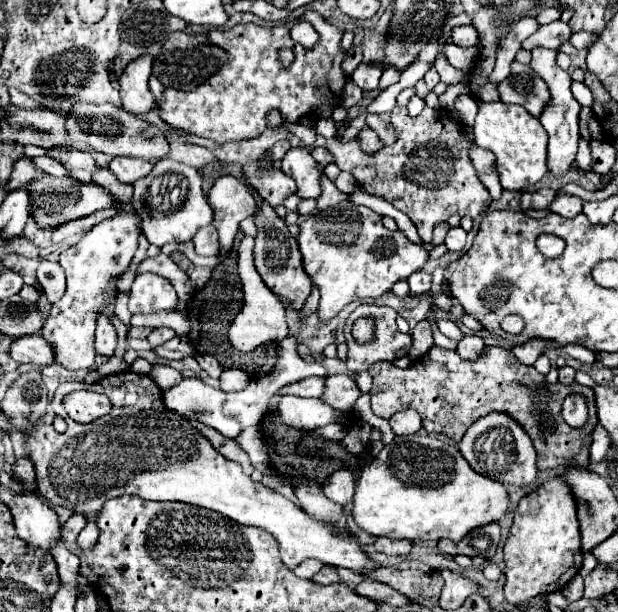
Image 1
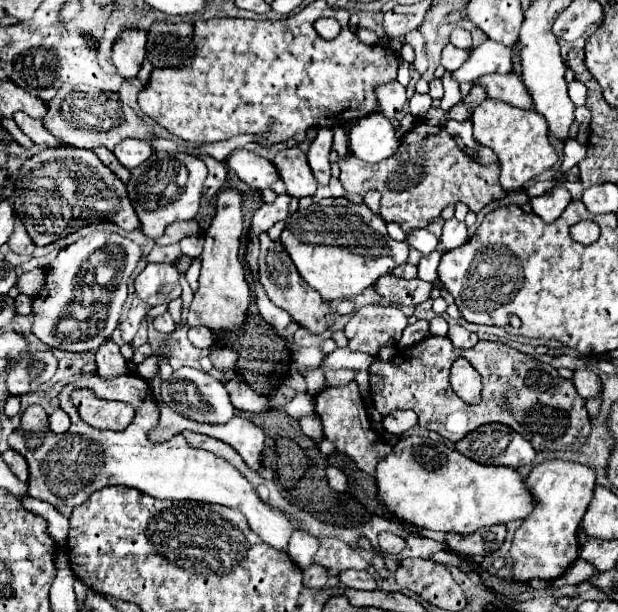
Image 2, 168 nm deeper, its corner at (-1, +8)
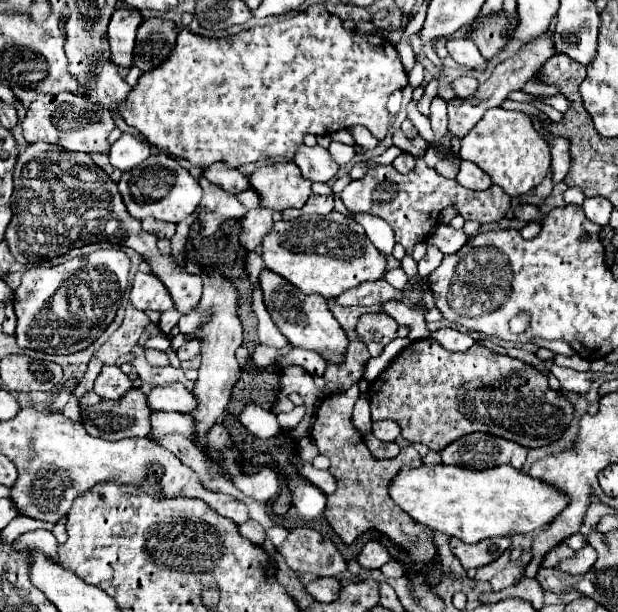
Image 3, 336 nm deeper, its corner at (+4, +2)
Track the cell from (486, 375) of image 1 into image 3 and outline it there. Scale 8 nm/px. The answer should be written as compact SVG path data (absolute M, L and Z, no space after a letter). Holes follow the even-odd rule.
M434 339L412 341L406 349L402 349L396 355L396 359L388 365L388 369L370 383L366 395L372 409L372 421L380 419L398 421L404 439L412 443L414 441L424 443L432 451L442 451L452 441L474 431L492 433L502 439L524 445L528 449L546 447L558 441L568 429L570 421L574 419L574 405L568 401L564 393L548 387L548 377L542 371L534 369L532 365L520 359L498 355L486 349L482 343L474 343L472 349L464 353L452 353L446 351Z

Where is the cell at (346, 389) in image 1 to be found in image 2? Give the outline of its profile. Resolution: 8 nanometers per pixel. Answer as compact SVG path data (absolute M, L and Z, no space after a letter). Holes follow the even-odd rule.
M355 381L347 383L345 387L325 387L317 399L315 399L315 411L323 421L323 433L325 439L329 439L335 445L335 451L341 455L347 455L361 471L367 475L375 475L375 467L389 451L393 451L391 445L385 445L381 437L371 429L365 401L359 395L359 387Z

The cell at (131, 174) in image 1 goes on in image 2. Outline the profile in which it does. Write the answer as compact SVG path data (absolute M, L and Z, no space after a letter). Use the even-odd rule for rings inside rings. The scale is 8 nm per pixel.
M123 139L123 143L117 143L113 153L115 153L115 157L119 159L121 165L125 165L127 169L135 169L143 161L147 161L153 151L151 151L151 145L147 141Z

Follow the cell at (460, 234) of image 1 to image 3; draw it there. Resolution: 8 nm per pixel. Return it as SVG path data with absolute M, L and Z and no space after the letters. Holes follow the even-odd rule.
M438 225L435 232L427 237L426 242L434 245L442 251L442 253L456 253L462 249L462 245L466 244L466 235L462 229L452 229L449 225Z

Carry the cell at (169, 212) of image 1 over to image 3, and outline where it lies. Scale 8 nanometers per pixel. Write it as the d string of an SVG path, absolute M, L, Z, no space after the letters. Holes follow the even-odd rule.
M164 153L150 155L146 161L136 165L136 169L122 173L122 179L118 181L118 189L122 193L128 213L132 217L136 217L136 219L154 217L154 219L170 221L170 223L178 223L178 221L190 217L202 197L200 183L186 169L182 169L172 157L168 157Z

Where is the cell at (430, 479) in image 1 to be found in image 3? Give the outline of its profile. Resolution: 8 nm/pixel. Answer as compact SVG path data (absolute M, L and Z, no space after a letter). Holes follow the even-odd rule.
M422 463L420 467L404 465L390 481L388 493L394 499L394 503L400 505L416 523L432 531L444 533L448 537L456 537L464 543L478 543L488 537L510 537L516 533L538 531L544 525L548 525L552 517L556 517L566 507L566 499L558 489L542 481L536 481L522 471L516 471L512 465L492 467L484 471L472 471L472 469L442 465L442 463L440 465Z

